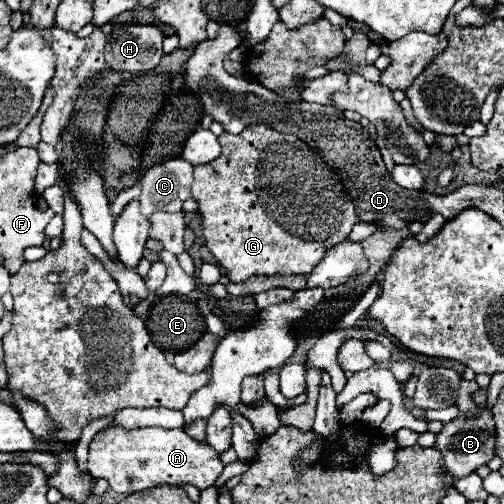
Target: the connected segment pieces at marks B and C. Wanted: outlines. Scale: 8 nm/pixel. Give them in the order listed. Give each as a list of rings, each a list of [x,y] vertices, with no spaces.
[[[461,380],[461,390],[459,390],[459,400],[457,400],[457,406],[461,410],[459,418],[449,422],[449,424],[443,424],[443,430],[437,434],[437,448],[441,450],[443,454],[443,460],[445,460],[445,468],[449,470],[451,476],[455,478],[463,478],[467,474],[471,474],[473,470],[477,470],[479,466],[487,464],[489,460],[495,458],[495,420],[493,420],[493,414],[487,412],[485,408],[479,408],[471,394],[477,390],[477,382],[467,382],[467,380]]]
[[[171,158],[155,164],[141,178],[143,192],[139,196],[141,212],[151,218],[153,212],[177,212],[191,196],[193,166],[183,158]]]

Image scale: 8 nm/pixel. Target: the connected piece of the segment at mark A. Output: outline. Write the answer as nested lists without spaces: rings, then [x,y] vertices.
[[[109,424],[107,428],[99,430],[91,442],[88,452],[87,472],[94,478],[103,478],[109,482],[111,490],[119,494],[133,494],[143,492],[155,486],[181,486],[181,484],[193,484],[199,490],[205,490],[217,482],[217,478],[223,472],[223,462],[219,454],[207,444],[193,440],[183,428],[131,428],[125,430],[123,426]]]

